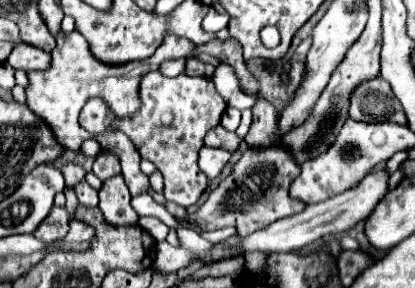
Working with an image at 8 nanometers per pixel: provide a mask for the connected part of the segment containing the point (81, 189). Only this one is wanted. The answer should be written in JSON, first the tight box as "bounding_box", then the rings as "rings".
{"bounding_box":[74,181,98,207],"rings":[[[80,181],[76,187],[74,187],[76,195],[78,195],[78,201],[86,207],[98,207],[98,191],[92,189],[86,181]]]}

